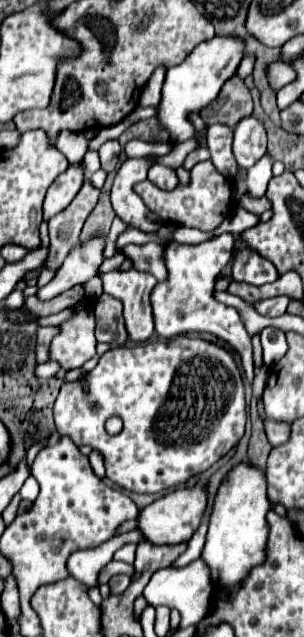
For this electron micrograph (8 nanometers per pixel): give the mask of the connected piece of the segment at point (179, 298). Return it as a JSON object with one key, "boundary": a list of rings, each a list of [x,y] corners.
{"boundary":[[[232,233],[214,235],[208,241],[198,245],[186,243],[168,243],[164,251],[166,267],[168,267],[168,281],[158,283],[152,291],[152,309],[154,309],[154,323],[156,335],[160,339],[174,339],[184,333],[210,333],[230,345],[242,359],[242,367],[246,373],[246,381],[252,385],[254,381],[254,361],[252,361],[252,343],[250,335],[234,307],[226,307],[212,297],[214,291],[214,277],[222,271],[222,267],[232,257],[234,247]]]}

